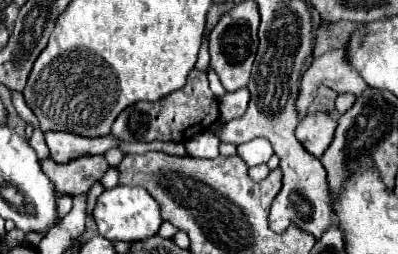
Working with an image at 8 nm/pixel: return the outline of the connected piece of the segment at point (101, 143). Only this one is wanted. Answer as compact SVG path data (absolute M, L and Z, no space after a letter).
M46 133L46 145L50 149L50 155L56 163L70 163L72 159L84 157L84 155L96 155L106 153L108 149L116 149L122 141L114 135L104 137L80 137L74 133Z

